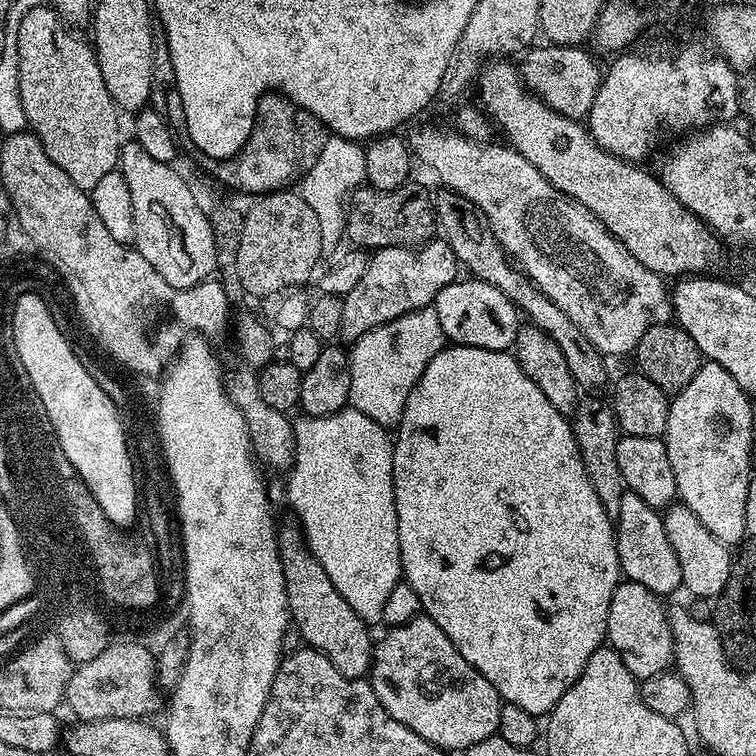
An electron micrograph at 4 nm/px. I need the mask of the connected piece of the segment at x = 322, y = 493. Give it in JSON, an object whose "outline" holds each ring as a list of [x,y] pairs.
{"outline":[[[345,406],[329,416],[301,415],[292,425],[296,439],[296,458],[287,473],[288,504],[296,511],[298,527],[312,557],[326,570],[330,582],[346,602],[369,626],[379,625],[382,609],[396,584],[401,583],[398,510],[394,498],[392,473],[393,437],[357,408]]]}

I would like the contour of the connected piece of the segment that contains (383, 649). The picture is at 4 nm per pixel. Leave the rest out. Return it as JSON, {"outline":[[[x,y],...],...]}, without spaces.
{"outline":[[[423,614],[415,616],[397,628],[388,628],[381,640],[375,641],[372,650],[372,666],[370,669],[370,683],[378,702],[402,726],[414,730],[426,742],[436,748],[443,748],[445,753],[463,753],[470,746],[482,742],[486,738],[498,733],[498,718],[502,703],[498,690],[458,654],[454,642],[442,634],[442,626]]]}

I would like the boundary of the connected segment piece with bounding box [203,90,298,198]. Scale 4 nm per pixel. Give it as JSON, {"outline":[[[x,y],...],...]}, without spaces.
{"outline":[[[275,90],[265,92],[256,104],[256,118],[240,153],[228,160],[205,159],[203,171],[216,184],[218,182],[224,188],[245,192],[248,198],[259,198],[287,189],[291,185],[288,183],[296,176],[296,164],[298,168],[296,113],[292,101],[285,96]]]}

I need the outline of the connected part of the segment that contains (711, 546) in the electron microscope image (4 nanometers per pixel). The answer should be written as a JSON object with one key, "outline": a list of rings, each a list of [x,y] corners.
{"outline":[[[679,502],[663,509],[666,538],[670,538],[670,546],[674,546],[674,554],[678,554],[678,566],[682,566],[682,588],[692,596],[709,596],[715,598],[726,586],[730,578],[733,553],[729,545],[723,544],[706,526],[702,526],[698,514]]]}

